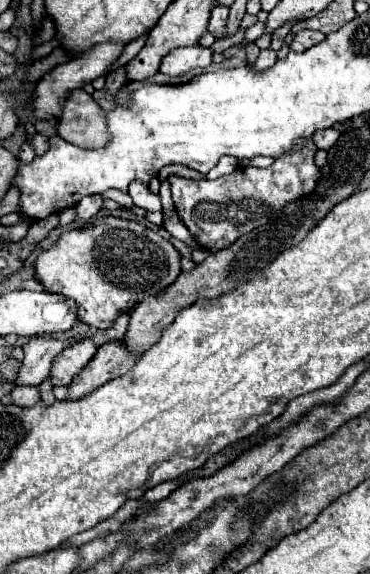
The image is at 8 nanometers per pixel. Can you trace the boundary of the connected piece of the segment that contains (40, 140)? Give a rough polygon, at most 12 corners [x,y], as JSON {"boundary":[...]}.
{"boundary":[[36,133],[29,142],[36,155],[49,149],[48,137]]}

